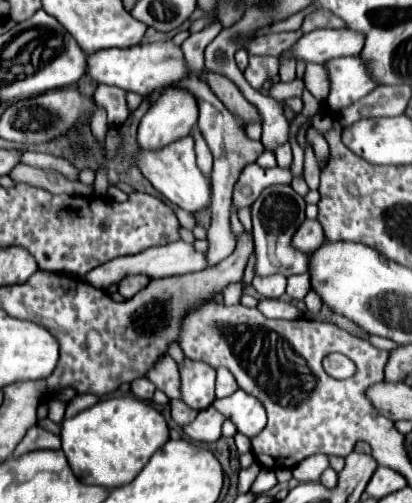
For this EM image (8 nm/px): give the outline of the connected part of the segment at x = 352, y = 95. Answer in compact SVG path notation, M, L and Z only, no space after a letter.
M360 56L334 58L328 60L324 66L330 74L330 94L322 104L322 110L332 118L340 118L340 114L348 106L368 96L368 92L378 86Z

